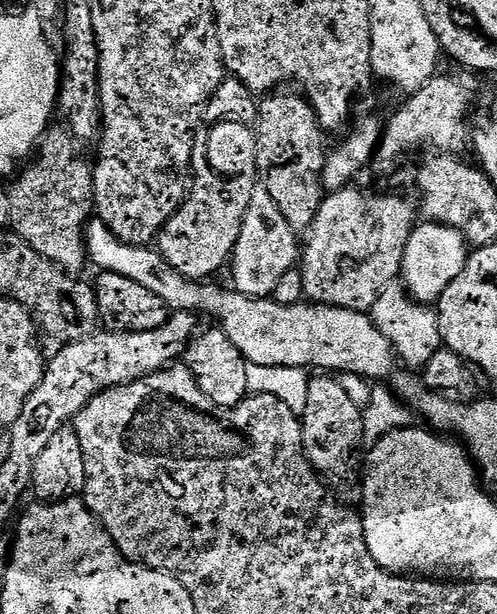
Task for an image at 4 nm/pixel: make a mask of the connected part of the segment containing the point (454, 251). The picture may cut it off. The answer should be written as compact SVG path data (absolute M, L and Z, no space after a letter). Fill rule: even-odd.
M417 223L406 242L404 261L400 267L402 284L408 295L419 304L435 305L440 295L462 274L470 255L470 245L464 236L445 224Z

